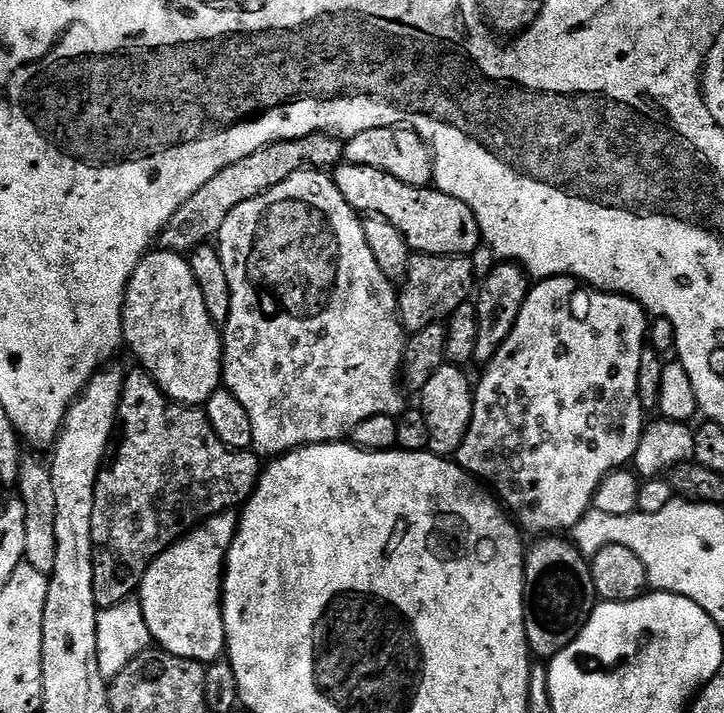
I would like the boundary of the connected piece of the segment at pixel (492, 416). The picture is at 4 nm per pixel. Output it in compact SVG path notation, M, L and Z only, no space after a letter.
M554 276L550 280L541 280L531 289L527 299L524 302L523 307L520 310L520 314L517 317L516 324L512 327L512 332L508 335L504 343L500 345L500 349L496 351L496 355L491 360L487 361L486 367L488 368L484 372L484 377L481 378L480 384L475 385L474 399L472 401L472 421L468 427L468 433L466 438L462 442L462 446L456 451L454 460L459 464L465 472L470 473L476 477L477 481L483 482L499 499L502 501L503 507L507 509L509 513L514 517L515 523L519 525L525 533L537 532L535 535L540 538L547 537L549 534L564 534L567 528L572 528L576 523L583 521L585 517L589 515L590 509L593 507L593 500L595 498L595 492L598 490L601 482L608 477L614 471L623 469L625 466L631 465L634 454L638 450L638 441L642 438L644 429L646 427L646 409L640 402L640 386L642 383L642 377L640 377L640 367L644 364L644 344L646 348L646 341L650 336L650 316L646 311L643 304L639 300L632 299L631 296L621 296L619 292L601 292L599 288L593 288L591 286L585 286L581 281L570 276Z

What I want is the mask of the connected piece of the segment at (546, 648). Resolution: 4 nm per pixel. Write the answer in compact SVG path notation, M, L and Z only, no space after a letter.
M591 563L580 572L576 572L576 564L548 564L536 580L524 580L524 633L529 649L541 661L551 661L576 640L597 603Z

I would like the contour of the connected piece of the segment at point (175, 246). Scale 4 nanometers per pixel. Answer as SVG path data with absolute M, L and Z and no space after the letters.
M284 141L269 145L254 155L240 159L220 171L197 194L192 195L174 214L158 237L163 251L188 254L209 243L219 235L229 212L250 198L261 196L266 190L284 182L290 174L303 171L308 165L321 165L322 154L318 150L304 148L301 141Z

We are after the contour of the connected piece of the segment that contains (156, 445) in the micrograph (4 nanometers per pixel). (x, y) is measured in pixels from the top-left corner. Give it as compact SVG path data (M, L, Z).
M129 375L125 379L120 395L118 439L114 444L114 455L110 467L101 471L94 494L92 589L97 609L100 610L113 608L115 604L129 599L139 589L148 565L180 537L187 536L197 524L204 523L219 512L236 510L247 504L262 471L261 461L255 451L228 448L220 441L203 407L169 400L151 376L139 375Z

